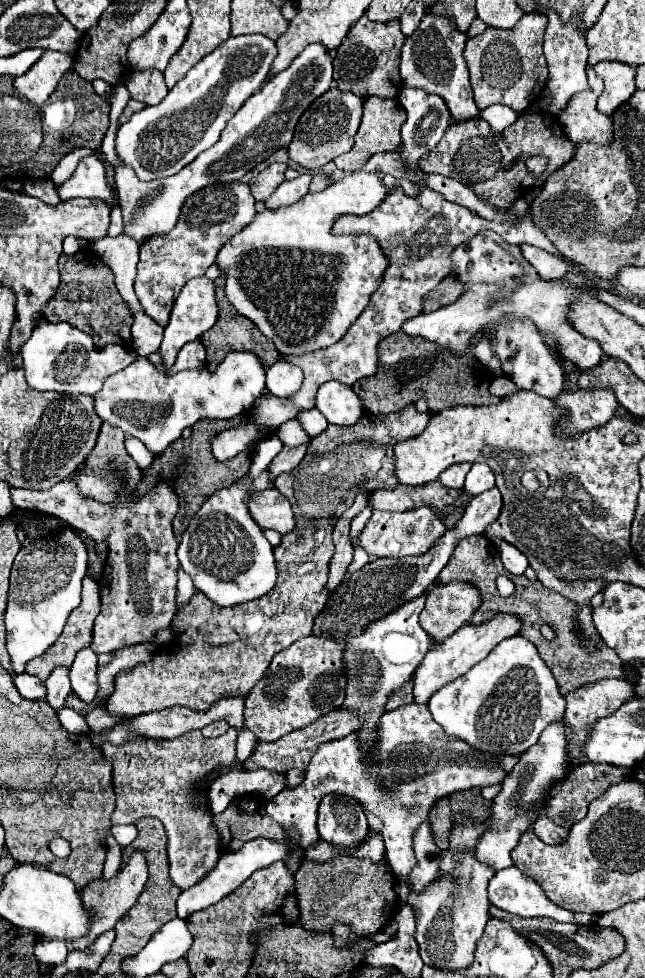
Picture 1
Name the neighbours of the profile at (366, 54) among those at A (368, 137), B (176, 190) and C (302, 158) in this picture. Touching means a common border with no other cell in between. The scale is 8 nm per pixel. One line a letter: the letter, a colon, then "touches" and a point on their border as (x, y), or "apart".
A: touches (380, 97)
B: touches (333, 68)
C: touches (348, 91)

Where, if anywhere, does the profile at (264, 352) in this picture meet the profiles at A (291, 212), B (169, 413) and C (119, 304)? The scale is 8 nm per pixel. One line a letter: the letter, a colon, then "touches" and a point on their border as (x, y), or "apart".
A: touches (248, 317)
B: touches (239, 350)
C: apart

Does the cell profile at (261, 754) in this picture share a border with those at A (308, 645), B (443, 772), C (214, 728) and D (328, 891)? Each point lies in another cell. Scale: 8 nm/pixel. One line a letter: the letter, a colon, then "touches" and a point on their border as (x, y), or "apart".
A: touches (300, 728)
B: touches (325, 743)
C: apart
D: apart

